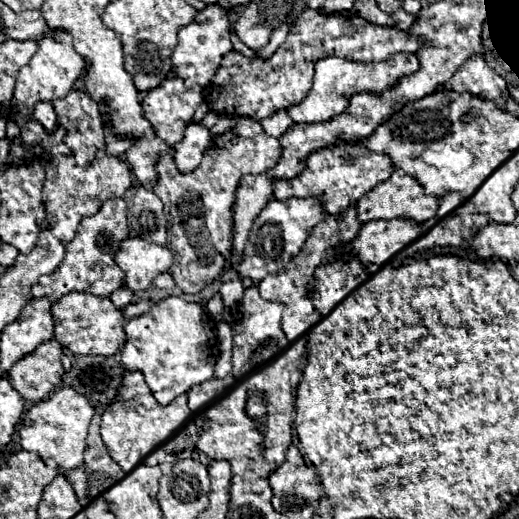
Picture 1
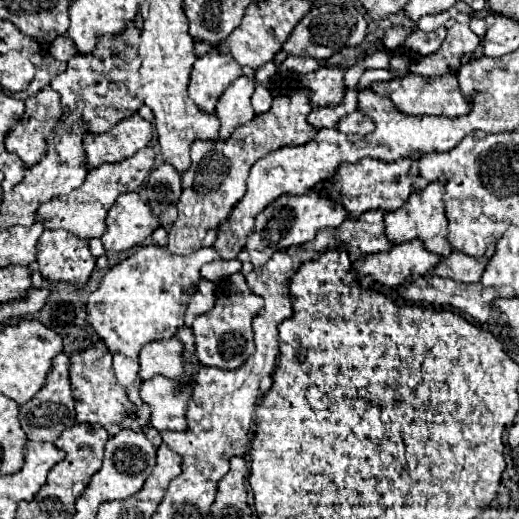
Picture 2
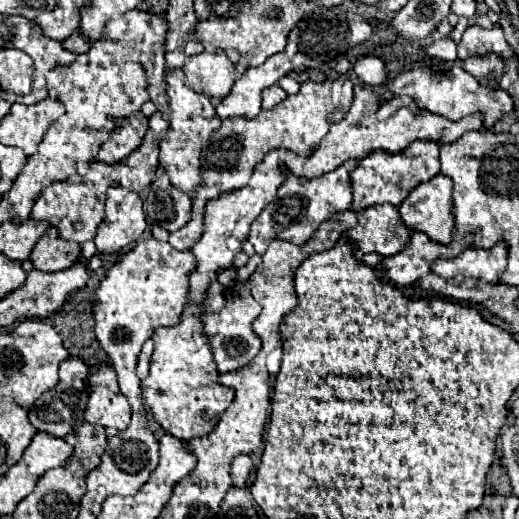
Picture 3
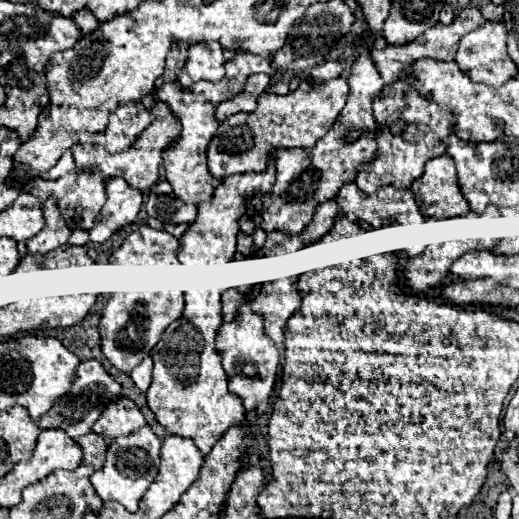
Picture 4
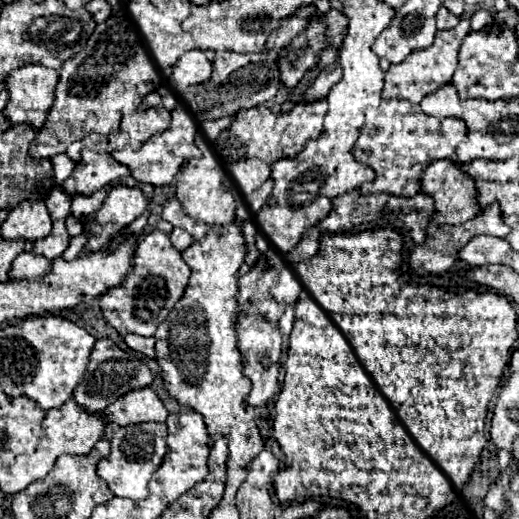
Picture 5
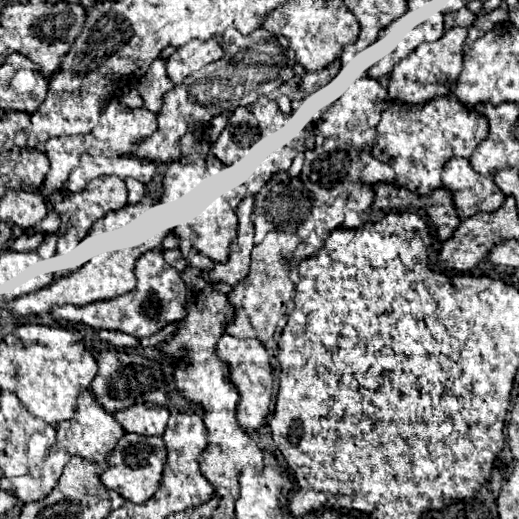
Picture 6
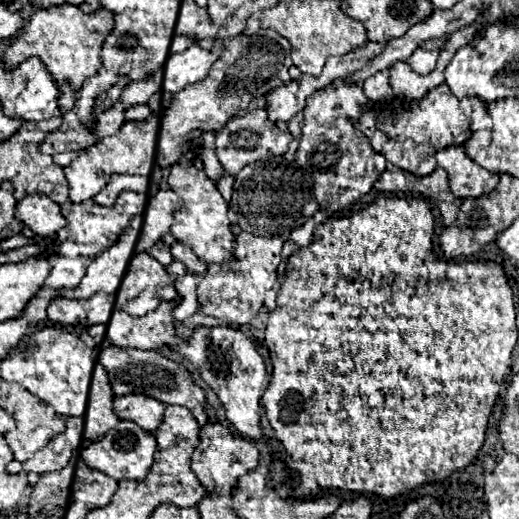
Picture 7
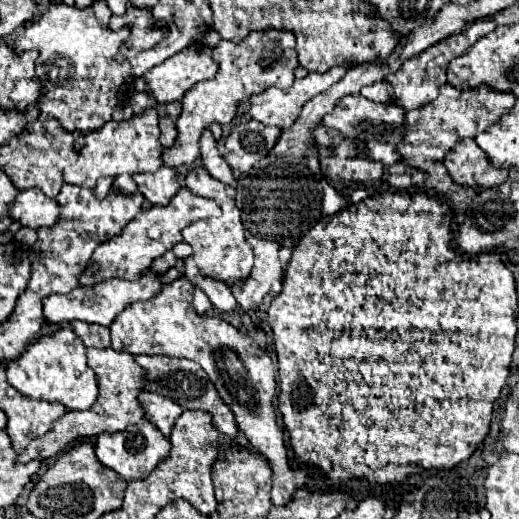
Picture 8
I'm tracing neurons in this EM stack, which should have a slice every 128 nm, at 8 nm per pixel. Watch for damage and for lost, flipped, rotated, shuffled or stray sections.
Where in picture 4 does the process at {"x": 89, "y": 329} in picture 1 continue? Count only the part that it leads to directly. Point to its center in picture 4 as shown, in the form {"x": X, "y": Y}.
{"x": 56, "y": 234}

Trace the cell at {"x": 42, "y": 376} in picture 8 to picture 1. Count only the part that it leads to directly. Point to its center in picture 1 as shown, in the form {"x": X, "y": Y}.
{"x": 56, "y": 428}

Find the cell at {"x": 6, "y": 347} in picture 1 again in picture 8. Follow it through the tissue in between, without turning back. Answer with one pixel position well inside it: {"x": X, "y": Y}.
{"x": 33, "y": 209}

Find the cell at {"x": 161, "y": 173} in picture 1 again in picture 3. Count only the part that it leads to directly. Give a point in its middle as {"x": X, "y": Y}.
{"x": 299, "y": 123}

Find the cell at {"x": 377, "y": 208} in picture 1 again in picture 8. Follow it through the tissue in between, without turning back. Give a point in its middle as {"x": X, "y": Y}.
{"x": 468, "y": 164}

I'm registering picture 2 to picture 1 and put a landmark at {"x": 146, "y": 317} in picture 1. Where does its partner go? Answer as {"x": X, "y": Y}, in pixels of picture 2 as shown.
{"x": 128, "y": 268}

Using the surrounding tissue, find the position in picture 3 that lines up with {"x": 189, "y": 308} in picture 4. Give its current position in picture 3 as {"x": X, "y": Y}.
{"x": 188, "y": 295}

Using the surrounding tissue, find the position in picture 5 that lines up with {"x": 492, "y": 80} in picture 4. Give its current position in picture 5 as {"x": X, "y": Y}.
{"x": 489, "y": 93}

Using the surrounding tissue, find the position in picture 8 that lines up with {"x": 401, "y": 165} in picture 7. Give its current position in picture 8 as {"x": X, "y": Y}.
{"x": 405, "y": 166}

